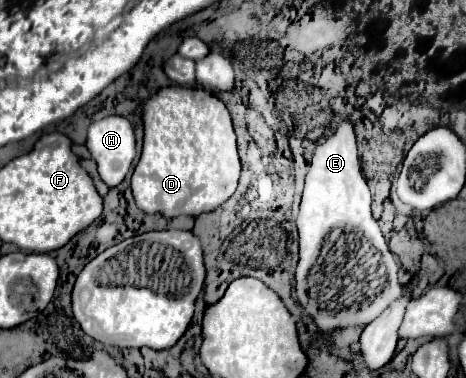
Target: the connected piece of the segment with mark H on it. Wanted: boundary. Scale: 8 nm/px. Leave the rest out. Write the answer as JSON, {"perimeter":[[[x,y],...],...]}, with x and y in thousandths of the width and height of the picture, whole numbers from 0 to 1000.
{"perimeter":[[[227,307],[189,339],[185,392],[210,434],[215,471],[240,497],[279,450],[292,413],[292,360],[275,312]]]}

